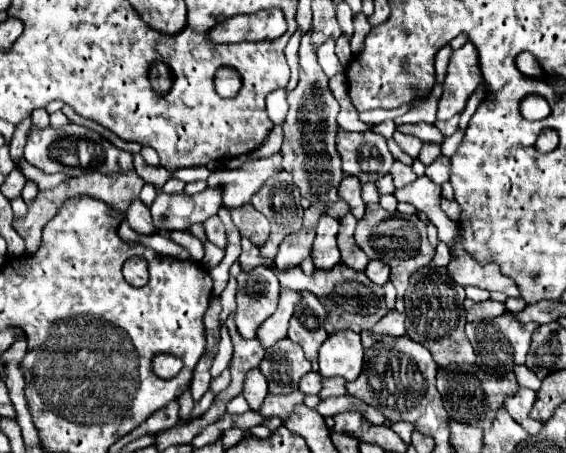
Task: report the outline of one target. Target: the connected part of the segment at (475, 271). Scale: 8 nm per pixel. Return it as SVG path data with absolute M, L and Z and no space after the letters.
M457 237L455 259L449 263L447 269L449 269L451 279L461 287L475 285L487 291L501 291L509 297L521 297L515 281L511 281L509 277L503 277L497 263L479 265L475 259L471 259L461 247L461 237Z

